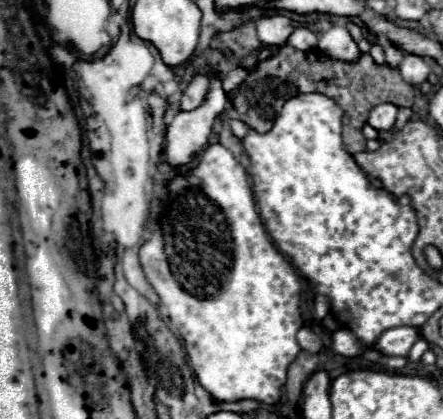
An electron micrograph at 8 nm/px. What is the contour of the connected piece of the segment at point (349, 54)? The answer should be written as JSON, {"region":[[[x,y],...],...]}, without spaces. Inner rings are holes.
{"region":[[[331,25],[329,31],[323,31],[319,37],[319,51],[331,59],[355,63],[361,57],[357,43],[351,39],[349,31],[343,25]]]}

